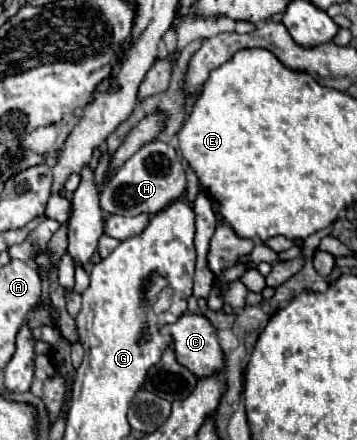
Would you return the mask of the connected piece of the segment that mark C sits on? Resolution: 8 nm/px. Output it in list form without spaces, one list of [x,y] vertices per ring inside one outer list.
[[[183,314],[169,326],[177,362],[197,378],[217,374],[225,366],[225,354],[217,342],[217,330],[203,314]]]

